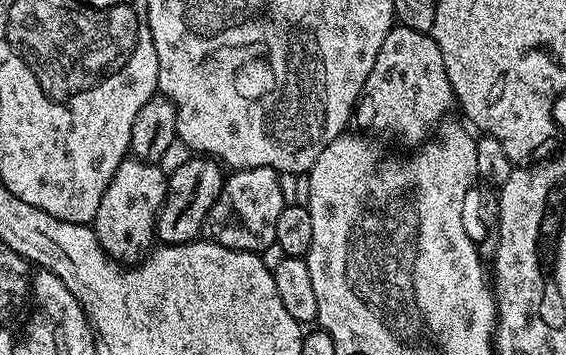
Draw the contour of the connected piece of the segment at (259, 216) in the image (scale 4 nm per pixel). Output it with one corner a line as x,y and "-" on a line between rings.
268,167
232,170
224,178
221,193
205,217
202,238
234,251
261,253
266,247
275,246
277,217
281,217
281,209
285,206
279,179
280,176

